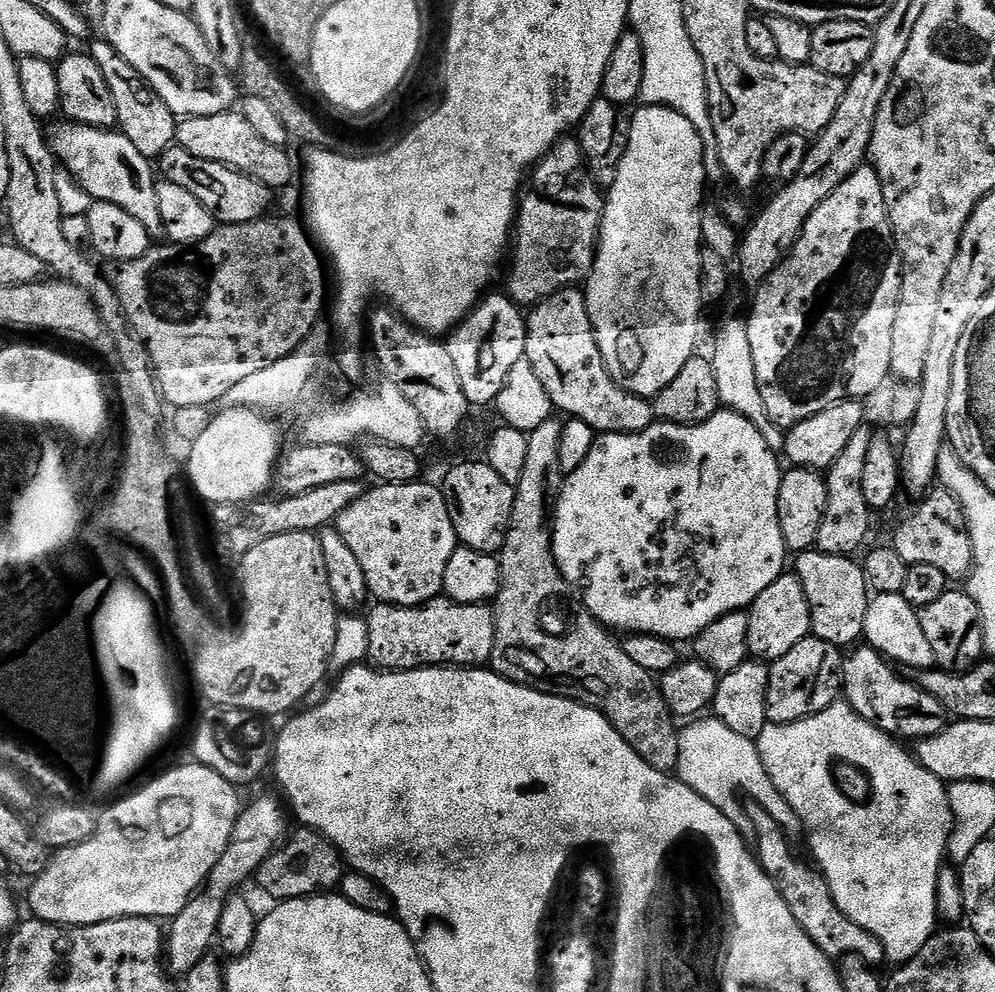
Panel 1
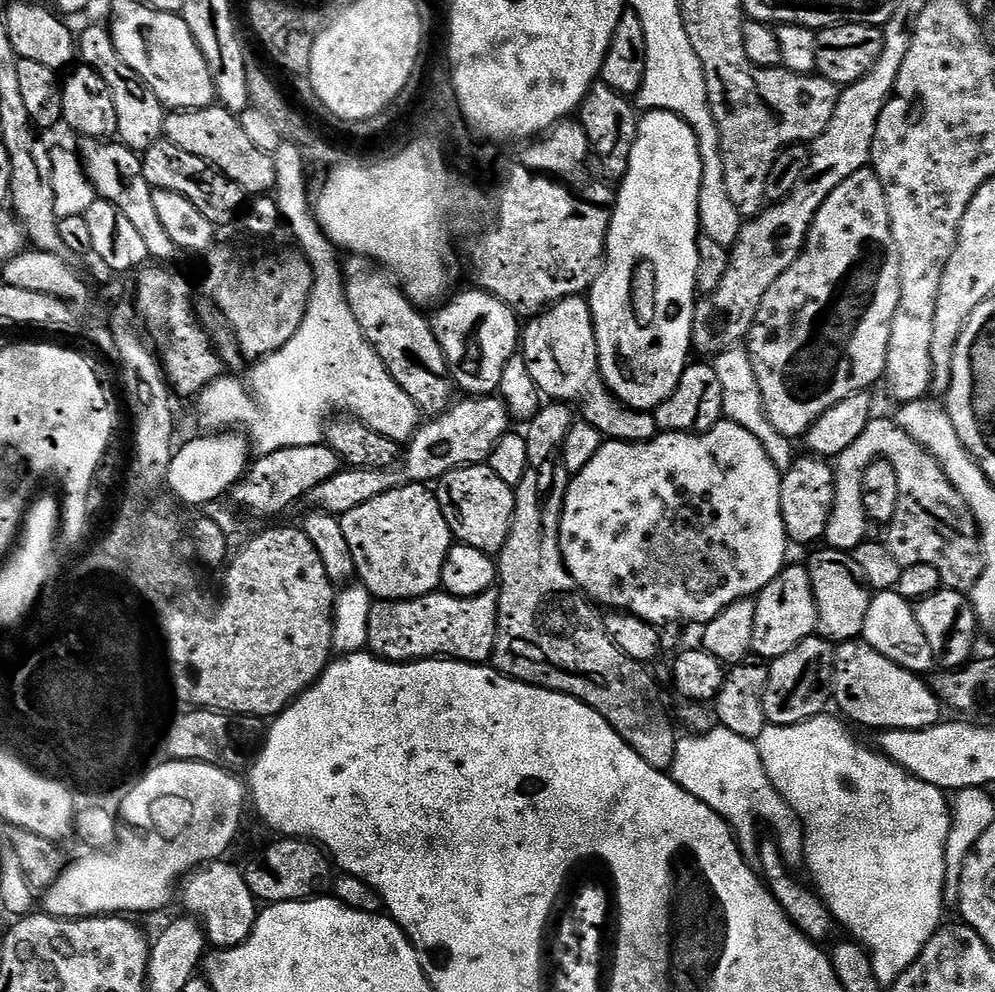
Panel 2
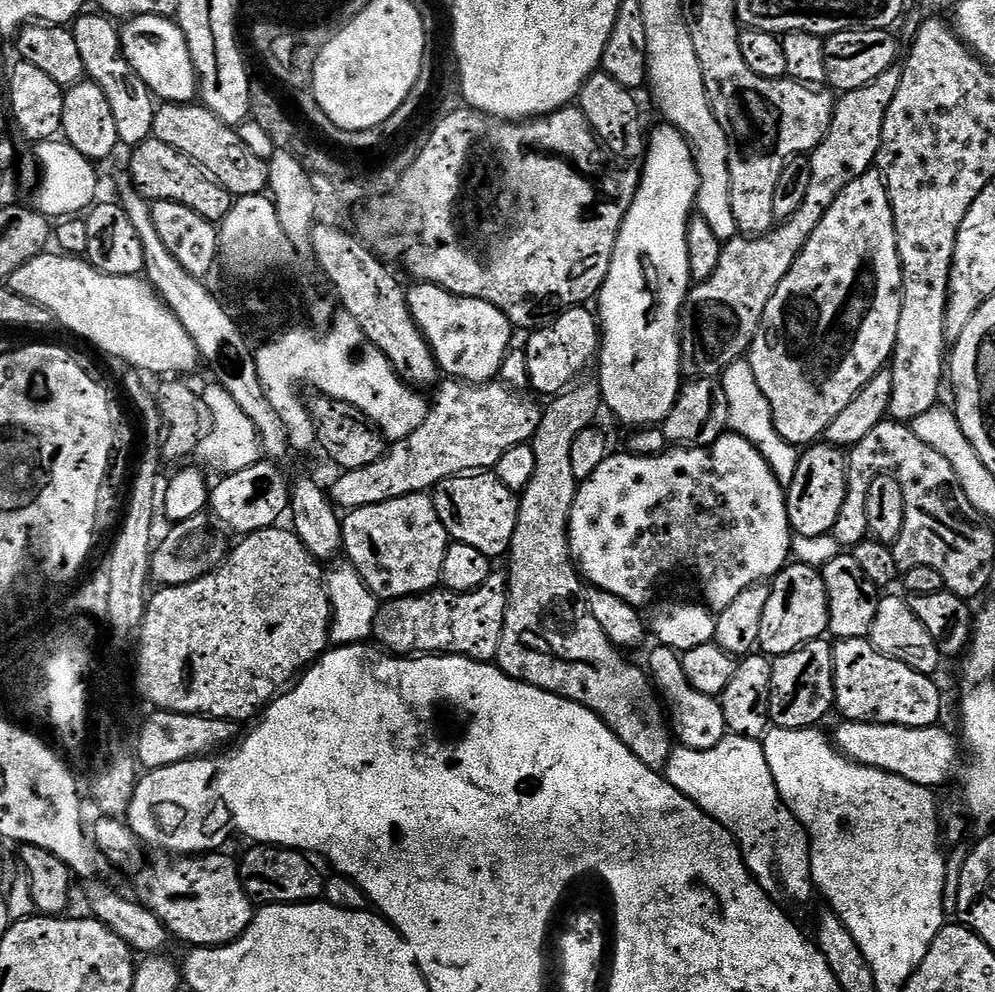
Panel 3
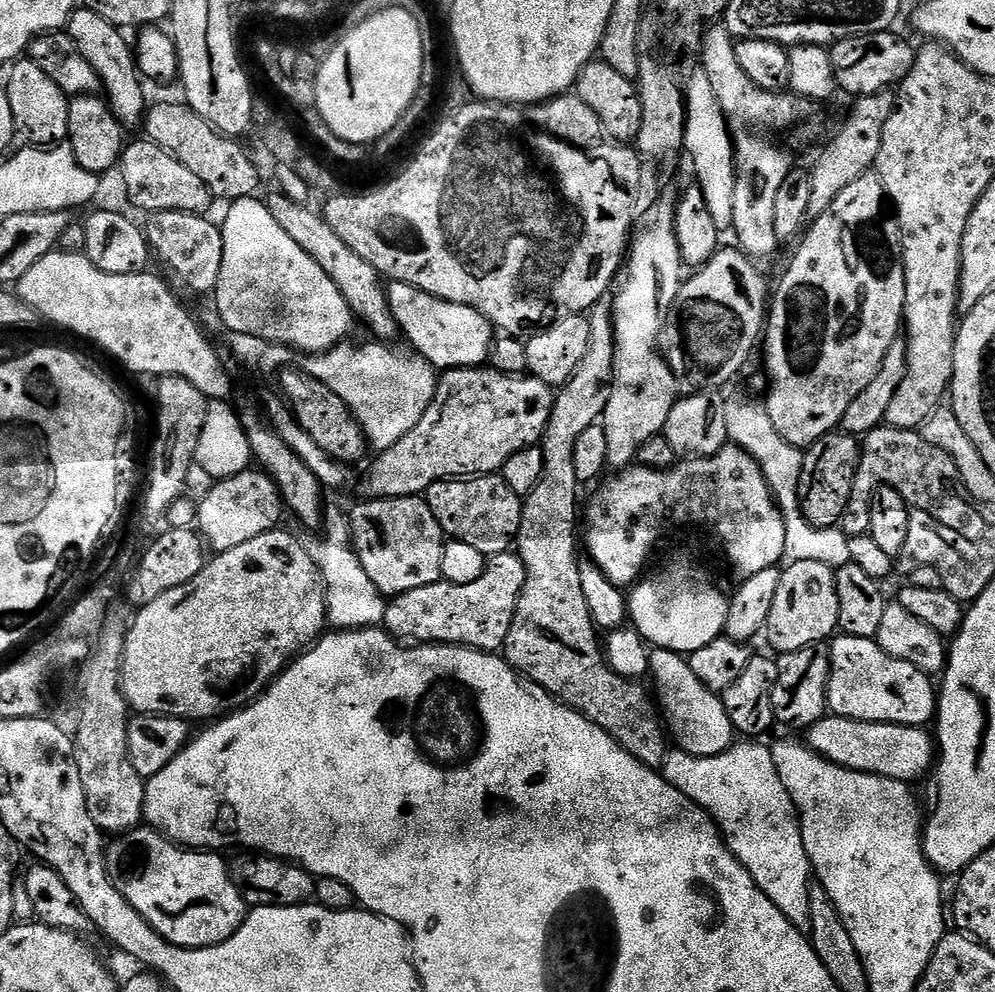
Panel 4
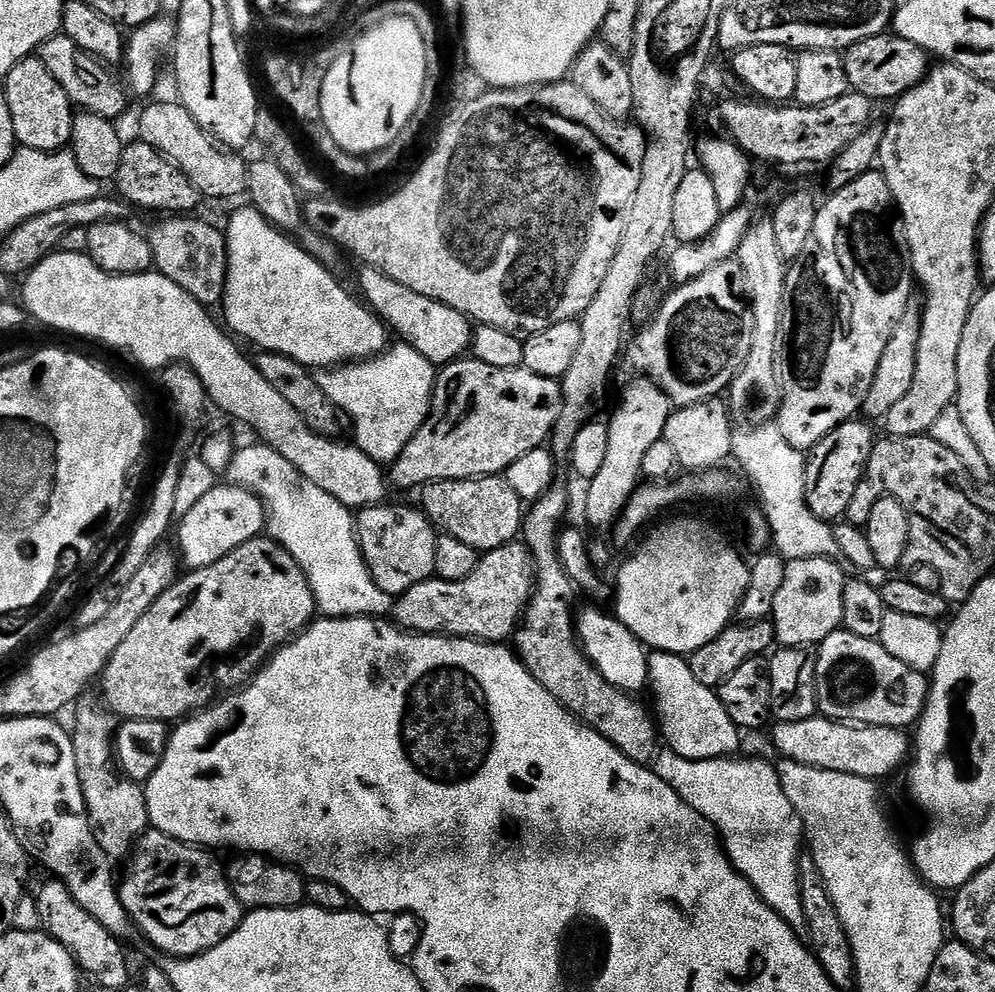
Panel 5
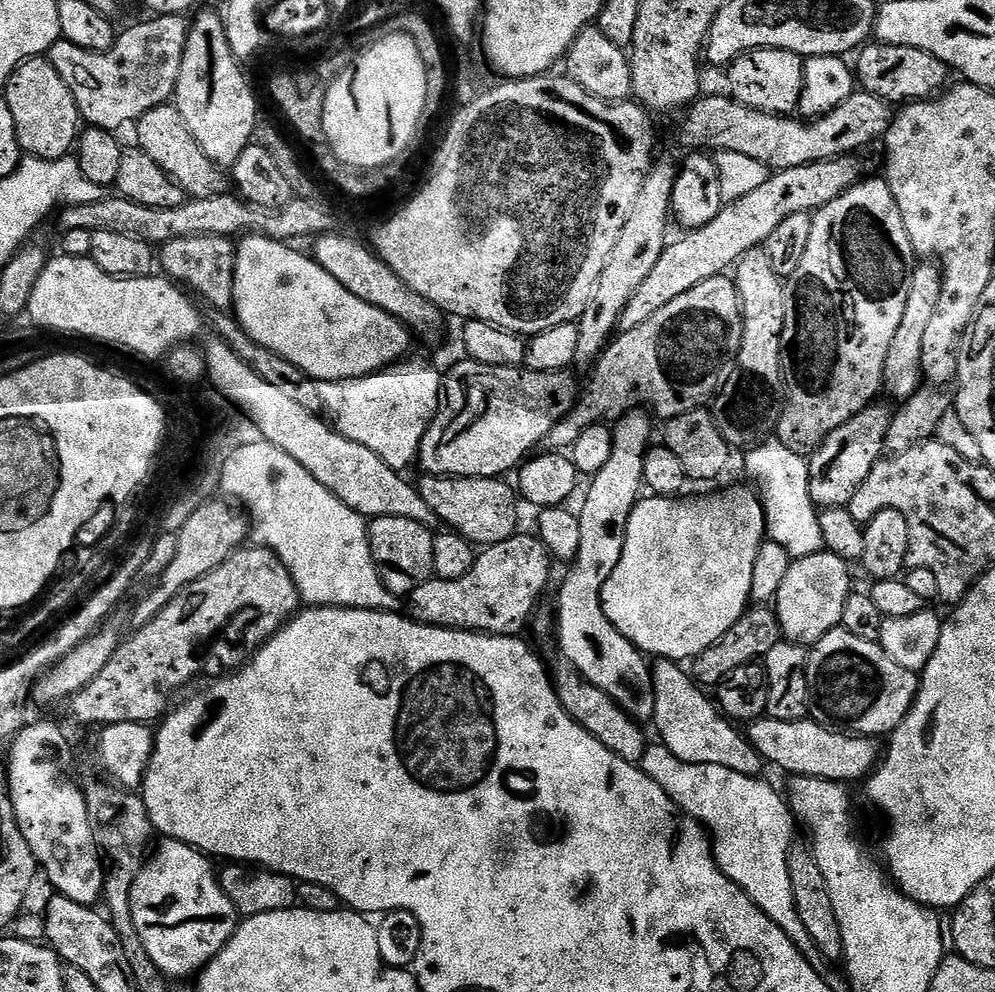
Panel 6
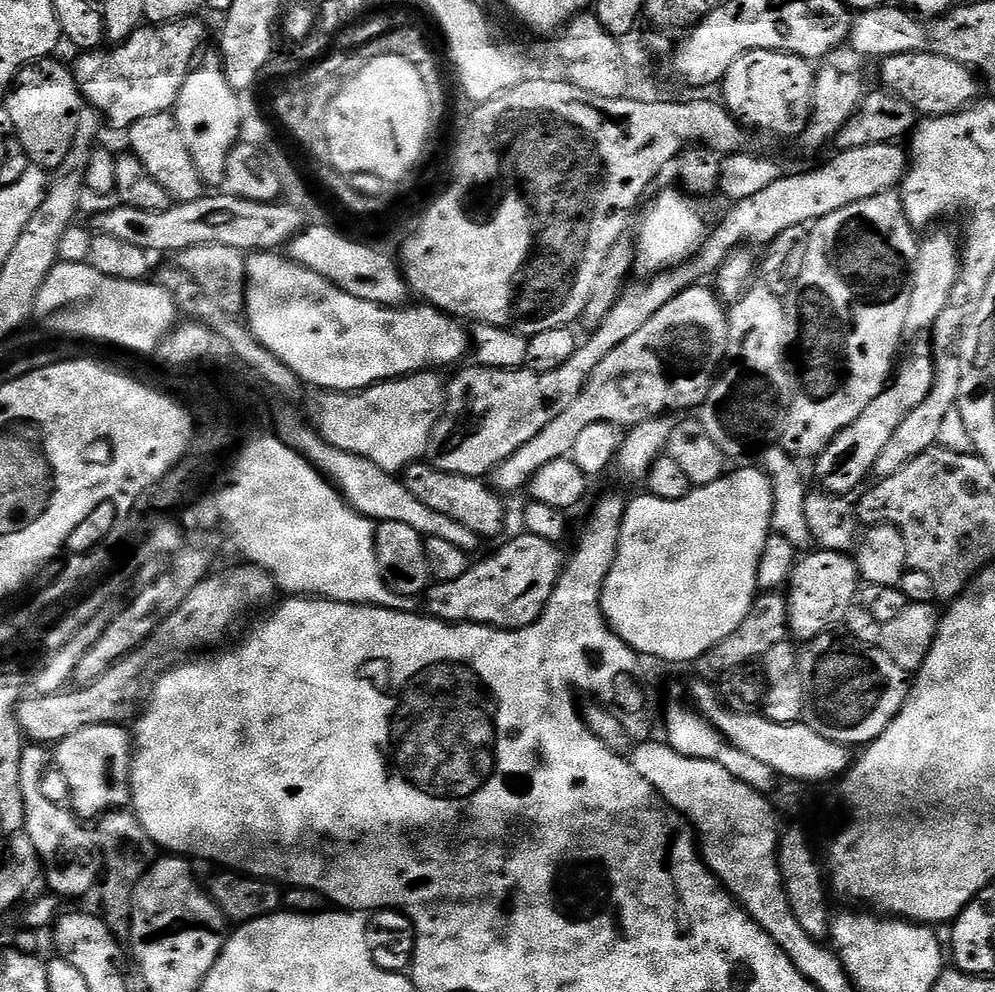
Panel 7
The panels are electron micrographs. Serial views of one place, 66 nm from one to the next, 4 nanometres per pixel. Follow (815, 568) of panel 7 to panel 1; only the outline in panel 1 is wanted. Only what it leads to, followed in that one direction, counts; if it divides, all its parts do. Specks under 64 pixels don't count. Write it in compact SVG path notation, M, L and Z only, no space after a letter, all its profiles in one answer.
M785 574L770 582L762 594L747 609L750 622L748 650L755 659L771 662L782 658L789 650L794 650L798 642L802 642L812 630L810 606L806 602L806 590L802 590L802 582L794 574Z

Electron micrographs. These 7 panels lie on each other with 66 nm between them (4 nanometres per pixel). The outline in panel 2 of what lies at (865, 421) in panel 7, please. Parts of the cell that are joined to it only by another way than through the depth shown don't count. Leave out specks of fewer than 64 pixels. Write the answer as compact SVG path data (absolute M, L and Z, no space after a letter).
M804 454L804 457L793 459L789 468L783 469L780 477L780 505L782 506L782 522L789 541L796 544L812 544L823 541L824 531L830 522L830 510L834 506L834 474L833 465L827 459Z

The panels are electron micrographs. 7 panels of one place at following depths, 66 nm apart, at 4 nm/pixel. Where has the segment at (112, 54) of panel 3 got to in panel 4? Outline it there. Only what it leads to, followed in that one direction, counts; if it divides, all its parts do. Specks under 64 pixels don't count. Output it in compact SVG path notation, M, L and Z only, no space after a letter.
M80 6L72 13L66 25L69 38L74 42L78 54L90 62L90 66L100 76L103 95L108 101L114 118L125 130L139 129L150 107L150 100L144 97L144 88L140 85L141 73L138 71L136 54L130 40L127 40L121 29L115 28L102 14Z

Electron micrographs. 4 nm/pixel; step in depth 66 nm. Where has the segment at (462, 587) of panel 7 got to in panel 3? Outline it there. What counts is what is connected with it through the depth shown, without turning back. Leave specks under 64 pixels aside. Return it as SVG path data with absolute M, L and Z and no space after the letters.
M493 570L473 592L433 590L419 596L403 596L397 600L383 601L377 607L372 635L375 643L389 653L411 657L413 654L447 654L469 656L471 660L495 661L504 629L508 605L508 578L503 571Z

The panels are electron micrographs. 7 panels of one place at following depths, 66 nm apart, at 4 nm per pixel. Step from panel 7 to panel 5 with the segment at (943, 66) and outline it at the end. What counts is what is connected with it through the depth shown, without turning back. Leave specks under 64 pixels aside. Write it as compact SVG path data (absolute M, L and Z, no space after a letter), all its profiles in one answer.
M895 34L866 38L850 46L843 53L843 58L849 89L870 98L873 102L899 100L914 86L918 86L930 71L928 53L914 46L914 42L906 42L906 38Z

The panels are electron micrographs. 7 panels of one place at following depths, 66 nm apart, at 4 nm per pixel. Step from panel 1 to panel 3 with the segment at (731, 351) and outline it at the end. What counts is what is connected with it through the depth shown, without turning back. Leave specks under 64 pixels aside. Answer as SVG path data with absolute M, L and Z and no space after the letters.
M747 358L734 361L719 376L722 390L726 390L726 406L728 407L728 426L735 435L746 438L750 446L754 446L766 458L770 470L778 478L778 482L787 485L794 482L794 470L798 470L801 449L795 444L786 442L782 434L774 426L774 414L770 410L770 402L766 402L766 394L762 394L762 386L758 386L758 378L754 378L754 370Z

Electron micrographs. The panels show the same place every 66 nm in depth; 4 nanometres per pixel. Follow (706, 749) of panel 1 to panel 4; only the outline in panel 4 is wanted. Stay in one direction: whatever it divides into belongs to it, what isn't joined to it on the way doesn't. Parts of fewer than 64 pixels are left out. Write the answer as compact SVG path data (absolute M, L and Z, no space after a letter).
M736 742L726 751L712 757L692 756L681 750L672 750L664 759L662 775L667 783L674 784L699 808L707 811L719 828L725 844L736 855L738 862L742 862L750 878L754 878L758 890L762 890L762 894L766 894L766 898L770 898L770 902L774 902L774 906L778 906L778 910L790 918L795 928L808 930L811 926L810 881L814 876L812 863L808 860L806 846L802 842L796 807L786 786L782 786L782 778L778 778L778 766L774 766L771 747L767 743L764 745L764 742Z

